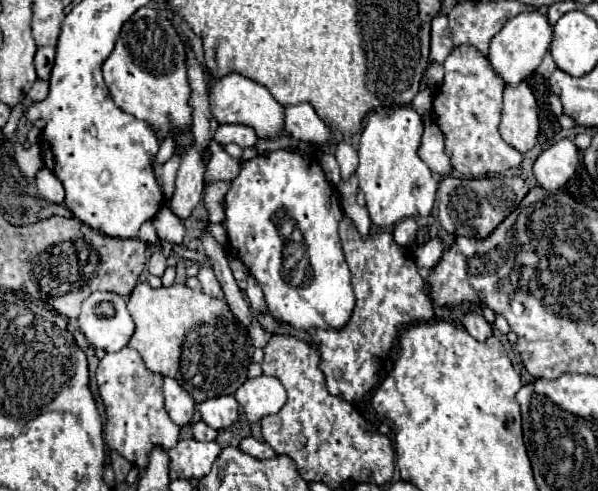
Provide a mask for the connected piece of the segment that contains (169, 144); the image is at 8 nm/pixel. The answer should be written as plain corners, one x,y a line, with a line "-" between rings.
167,136
167,138
163,138
161,140
161,148
159,148
159,152
157,152
157,162
167,162
173,154
177,154
177,144
175,144
175,140
173,140
173,136

